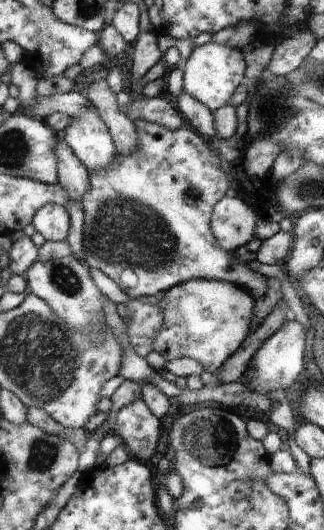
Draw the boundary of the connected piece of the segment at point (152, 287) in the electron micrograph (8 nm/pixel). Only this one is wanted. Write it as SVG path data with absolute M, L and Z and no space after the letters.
M138 118L138 120L134 120L133 122L139 133L139 148L134 150L132 154L116 154L114 156L114 164L108 170L98 170L98 172L89 174L90 190L82 196L82 202L80 203L86 212L86 236L84 237L84 256L82 260L89 267L98 268L106 276L112 278L122 292L130 298L158 296L160 293L166 293L168 289L172 289L176 285L182 285L183 282L191 281L192 279L212 279L232 283L234 286L243 287L255 301L264 298L268 292L268 278L252 269L251 262L241 261L236 256L235 251L224 250L211 230L211 216L215 210L215 206L219 200L224 198L226 190L230 188L228 180L226 180L226 174L220 170L218 158L214 156L214 152L198 138L198 133L194 134L190 128L184 128L184 125L178 128L178 130L170 130L167 127L160 126L159 123L150 122L146 118Z

